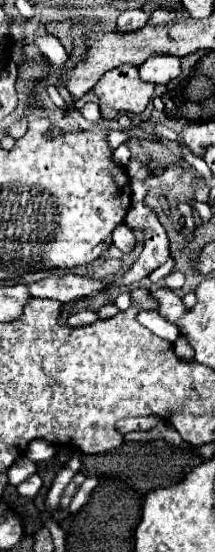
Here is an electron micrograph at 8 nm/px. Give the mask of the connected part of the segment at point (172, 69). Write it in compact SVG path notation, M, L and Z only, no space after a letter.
M165 53L149 57L145 65L139 67L141 79L151 81L151 83L169 83L171 79L181 75L181 59L179 57L169 57Z

